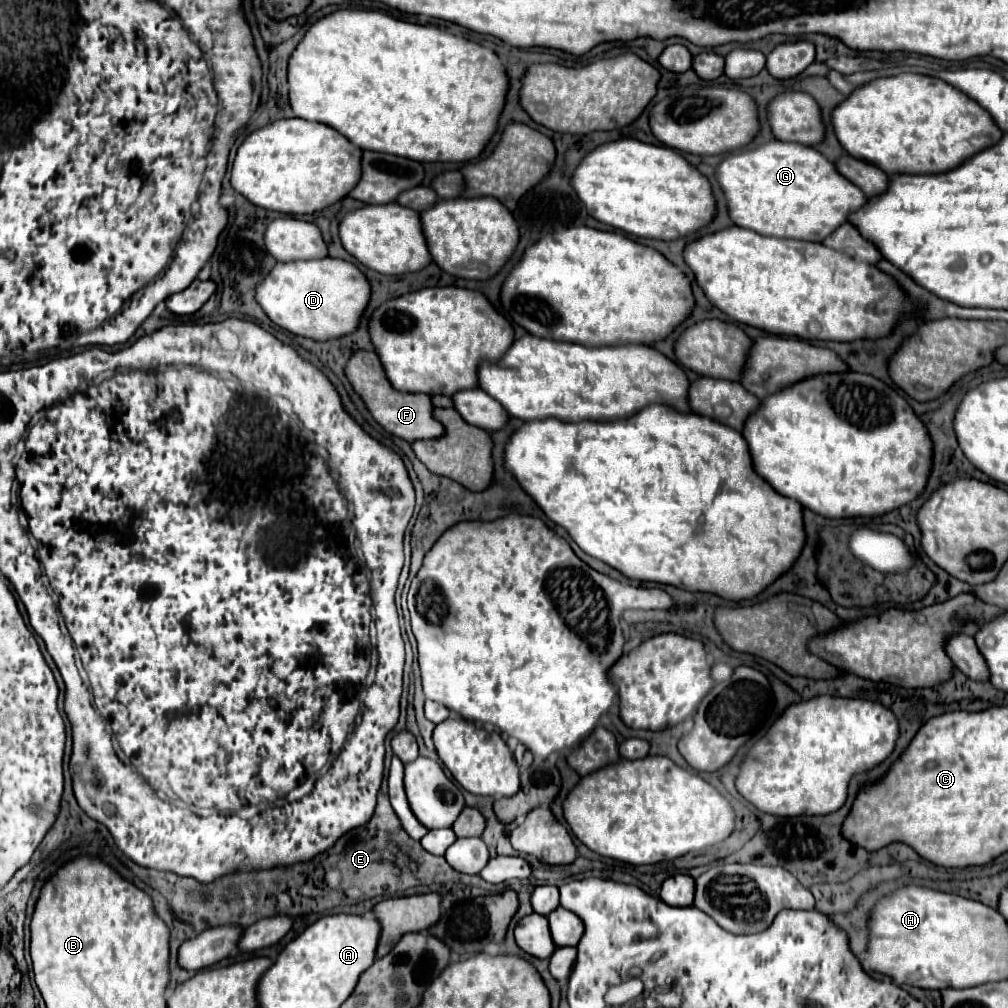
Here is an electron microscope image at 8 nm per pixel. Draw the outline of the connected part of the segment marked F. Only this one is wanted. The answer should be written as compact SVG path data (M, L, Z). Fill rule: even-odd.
M359 350L347 364L347 378L351 380L353 388L361 394L361 398L365 400L369 412L373 414L373 418L391 434L407 440L407 442L417 442L417 440L435 440L441 438L443 426L439 424L439 420L433 418L433 402L429 394L405 394L399 392L391 386L391 382L385 376L385 368L379 360L379 356L375 352L365 352Z

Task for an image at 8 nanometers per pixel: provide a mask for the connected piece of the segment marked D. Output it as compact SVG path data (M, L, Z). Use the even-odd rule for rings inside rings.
M323 258L323 260L299 260L283 264L279 262L273 272L259 284L257 290L257 302L265 310L265 314L279 324L281 328L305 336L311 340L331 340L349 336L359 328L359 320L371 300L371 284L367 276L351 262L337 260L337 258Z

